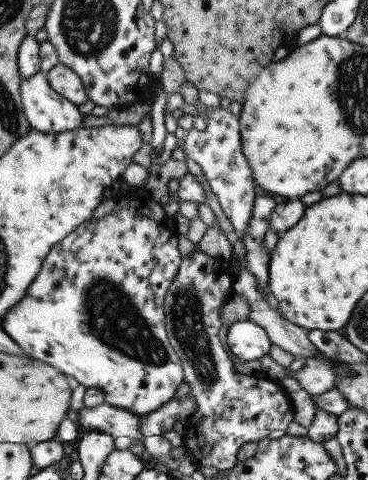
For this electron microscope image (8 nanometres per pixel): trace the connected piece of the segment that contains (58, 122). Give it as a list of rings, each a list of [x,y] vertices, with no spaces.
[[[40,70],[21,83],[24,113],[32,129],[43,132],[63,132],[82,126],[84,114],[78,105],[57,92],[48,80],[48,73]]]

